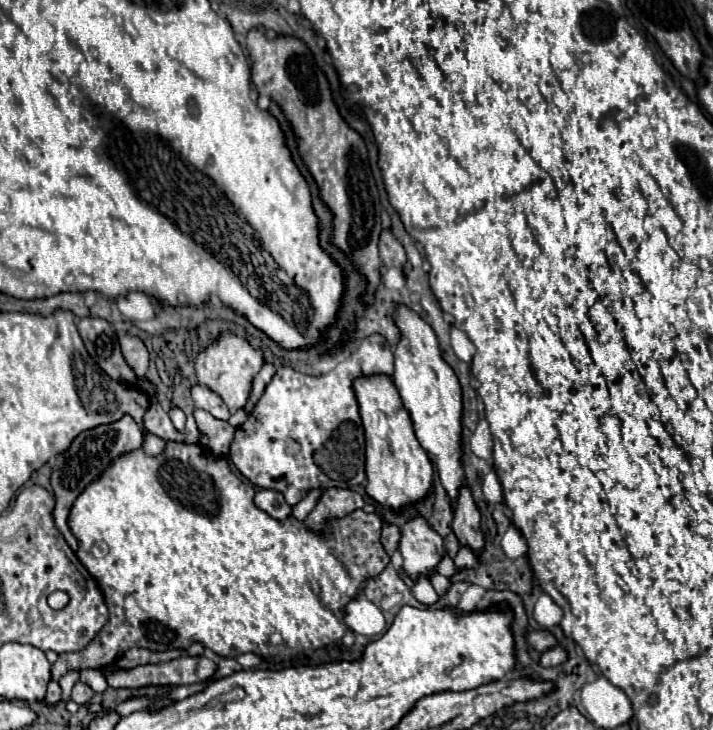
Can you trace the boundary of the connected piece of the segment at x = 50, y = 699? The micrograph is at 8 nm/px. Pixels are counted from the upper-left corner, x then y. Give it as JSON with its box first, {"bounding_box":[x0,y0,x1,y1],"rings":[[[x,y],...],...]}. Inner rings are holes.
{"bounding_box":[45,680,61,704],"rings":[[[55,680],[49,682],[45,702],[47,702],[47,704],[59,704],[59,702],[61,702],[61,686],[59,686],[59,682],[55,682]]]}

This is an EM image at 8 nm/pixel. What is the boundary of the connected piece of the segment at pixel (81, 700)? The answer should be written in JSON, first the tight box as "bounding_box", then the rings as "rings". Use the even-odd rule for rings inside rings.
{"bounding_box":[71,682,95,706],"rings":[[[77,682],[75,686],[73,686],[73,692],[71,692],[71,698],[79,704],[79,706],[83,706],[83,704],[87,704],[91,698],[95,696],[95,692],[87,686],[87,684],[81,684],[81,682]]]}

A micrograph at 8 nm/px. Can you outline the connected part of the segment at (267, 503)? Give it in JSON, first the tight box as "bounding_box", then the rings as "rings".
{"bounding_box":[255,490,291,520],"rings":[[[259,490],[255,494],[255,506],[267,512],[275,520],[283,520],[291,514],[291,506],[285,502],[283,494],[277,490]]]}

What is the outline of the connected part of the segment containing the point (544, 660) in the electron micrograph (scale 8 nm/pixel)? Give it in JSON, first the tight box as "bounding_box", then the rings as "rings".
{"bounding_box":[539,646,567,668],"rings":[[[555,646],[555,648],[551,648],[551,650],[547,650],[547,652],[541,654],[539,664],[541,664],[543,668],[553,668],[553,666],[563,664],[565,660],[567,660],[567,652],[565,652],[561,646]]]}

